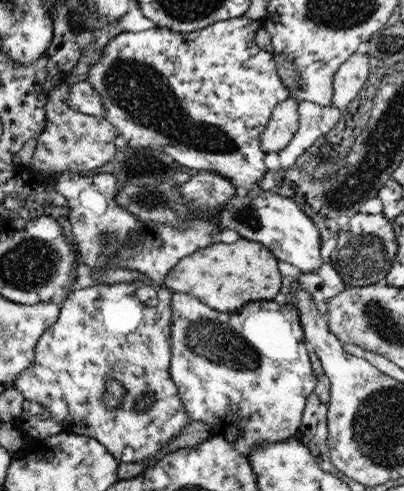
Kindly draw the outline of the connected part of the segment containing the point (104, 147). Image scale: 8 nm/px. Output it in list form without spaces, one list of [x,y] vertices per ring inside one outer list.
[[[64,76],[62,83],[58,83],[47,92],[47,104],[44,108],[45,129],[37,138],[34,157],[29,169],[35,176],[53,178],[68,171],[90,172],[94,168],[108,164],[116,157],[115,126],[104,119],[98,119],[69,107],[67,96],[70,94],[71,85]]]

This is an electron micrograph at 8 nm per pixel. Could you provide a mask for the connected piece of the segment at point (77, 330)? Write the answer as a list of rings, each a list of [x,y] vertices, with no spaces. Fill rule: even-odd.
[[[147,280],[140,282],[133,281],[130,283],[97,284],[89,288],[84,288],[84,290],[74,290],[70,292],[70,295],[64,299],[64,303],[62,303],[59,308],[59,317],[57,321],[51,324],[50,328],[40,336],[40,340],[36,342],[33,363],[17,376],[12,387],[17,388],[22,393],[22,396],[25,396],[26,400],[38,402],[38,404],[46,406],[51,416],[65,428],[66,432],[94,437],[98,442],[102,443],[102,446],[106,447],[106,450],[112,454],[119,463],[142,462],[142,460],[146,460],[146,458],[155,458],[156,454],[158,454],[164,446],[169,444],[170,440],[172,440],[186,424],[191,422],[186,414],[186,410],[184,410],[184,404],[182,404],[177,386],[170,378],[169,373],[171,361],[170,328],[172,317],[172,293],[173,292],[167,287],[157,285],[156,283],[152,284]],[[109,380],[117,380],[125,386],[122,406],[108,408],[108,406],[102,402]],[[142,397],[150,397],[150,405],[148,405],[144,411],[138,409],[138,400],[142,400]]]

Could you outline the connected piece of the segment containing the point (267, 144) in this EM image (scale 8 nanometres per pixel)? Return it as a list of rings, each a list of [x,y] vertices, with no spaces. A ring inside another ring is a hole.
[[[294,98],[279,102],[272,111],[266,130],[261,136],[261,147],[265,154],[280,152],[288,146],[298,130],[298,103]]]

